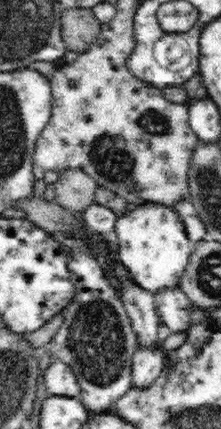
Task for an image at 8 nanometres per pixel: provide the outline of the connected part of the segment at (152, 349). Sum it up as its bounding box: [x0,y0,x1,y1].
[132,344,164,386]

